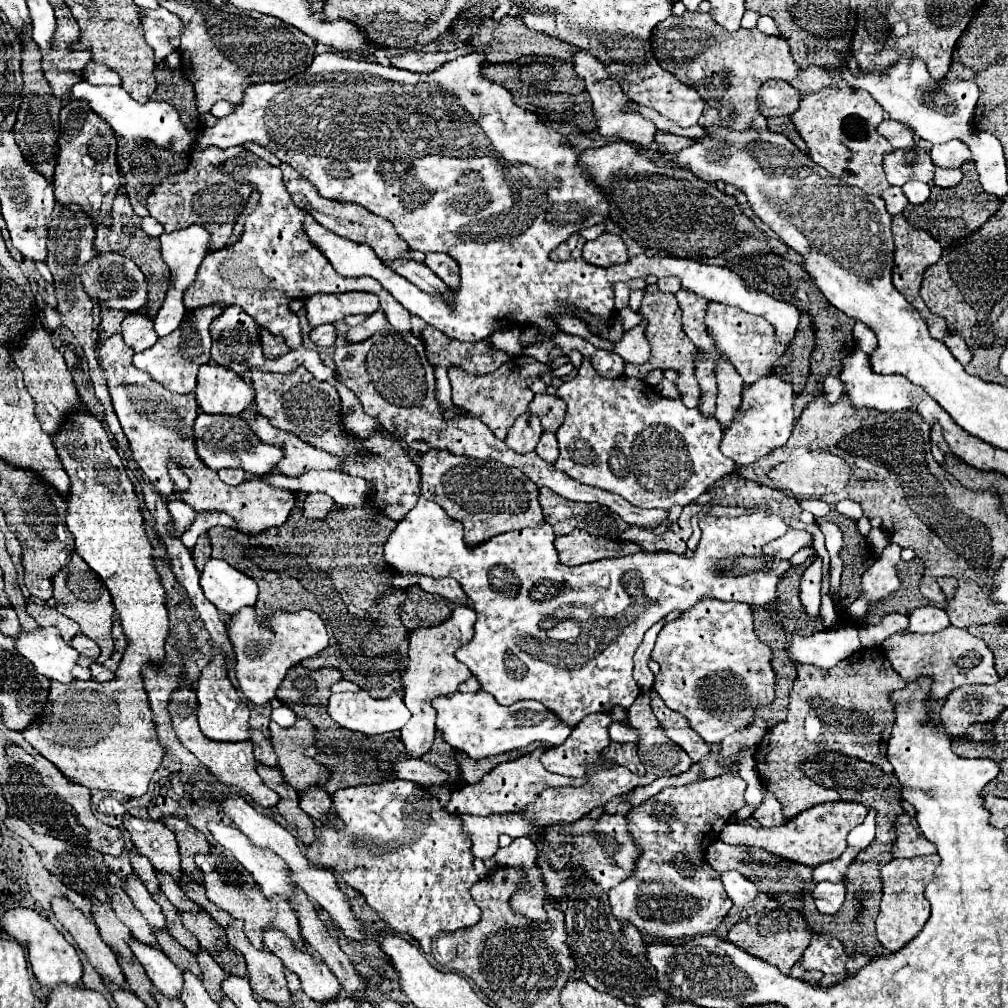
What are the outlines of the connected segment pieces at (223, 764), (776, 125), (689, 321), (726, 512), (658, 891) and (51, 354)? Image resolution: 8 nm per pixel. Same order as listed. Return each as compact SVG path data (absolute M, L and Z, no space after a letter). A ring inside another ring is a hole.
M182 682L180 688L176 688L170 694L170 702L168 702L168 712L172 716L172 728L176 732L176 736L180 738L180 742L226 786L234 786L240 792L244 792L256 806L262 808L274 808L278 802L278 794L274 790L270 790L262 778L256 774L256 762L254 762L254 754L252 754L252 742L244 740L244 742L216 742L216 740L208 740L200 728L198 728L198 720L196 720L196 708L198 708L198 700L196 700L196 692L192 690L192 686L188 682Z
M768 118L768 128L772 132L782 132L784 136L788 136L804 154L808 154L808 146L804 144L804 140L800 138L800 134L796 134L796 128L790 124L790 118Z
M678 290L674 296L678 300L678 306L682 308L682 322L686 336L694 342L696 348L708 350L708 354L712 354L712 338L704 334L704 310L708 302L704 302L704 298L688 290Z
M712 506L710 514L712 516L740 516L740 514L750 514L752 510L746 508L730 508L730 506Z
M736 772L700 778L688 786L664 788L646 804L628 812L628 826L644 850L636 870L610 890L612 914L634 924L642 934L682 938L710 934L732 908L724 894L720 874L706 862L706 848L718 840L724 824L744 806L746 782Z
M34 324L32 330L20 340L20 344L10 348L10 354L12 354L14 362L16 362L16 366L24 374L26 390L30 392L30 396L36 402L34 412L36 412L36 418L40 420L40 424L42 424L42 430L46 434L50 434L50 436L56 434L56 430L60 428L60 424L64 420L64 414L68 414L70 410L80 406L78 392L74 388L72 376L70 376L70 372L68 372L68 368L64 364L62 354L54 350L48 332L40 324Z

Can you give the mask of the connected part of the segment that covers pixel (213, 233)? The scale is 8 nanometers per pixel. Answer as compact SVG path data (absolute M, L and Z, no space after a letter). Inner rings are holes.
M212 146L202 152L196 152L192 156L188 168L184 172L176 174L172 178L172 182L168 182L168 178L162 178L160 184L156 188L152 188L152 192L146 198L148 214L164 226L166 234L180 230L180 228L188 228L192 224L204 226L210 234L208 252L224 248L232 234L236 218L244 210L244 204L246 204L250 192L254 192L254 186L234 182L230 174L220 170L220 164L226 162L228 158L240 156L242 152L246 152L242 146L234 146L228 150Z

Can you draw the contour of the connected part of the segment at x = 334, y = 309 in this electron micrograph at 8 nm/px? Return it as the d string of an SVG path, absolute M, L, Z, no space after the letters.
M348 292L348 294L314 294L304 300L306 308L306 318L310 326L320 326L320 324L334 324L338 320L344 320L346 316L352 314L374 314L378 310L378 296L368 294L368 292Z

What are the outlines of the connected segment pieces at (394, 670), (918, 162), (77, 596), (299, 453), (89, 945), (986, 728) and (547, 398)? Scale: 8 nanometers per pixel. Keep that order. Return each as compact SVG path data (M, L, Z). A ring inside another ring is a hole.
M296 493L296 502L290 518L280 528L266 530L256 536L240 534L234 528L216 526L208 530L212 544L212 558L220 558L228 562L232 568L244 572L252 580L256 580L260 594L256 602L256 620L260 626L266 626L268 614L274 610L296 612L308 608L316 612L328 630L330 644L320 654L302 660L300 664L306 668L338 668L344 678L354 678L354 682L368 690L370 694L380 694L378 698L388 698L396 690L402 688L400 672L408 660L408 630L402 626L398 618L398 606L404 602L404 590L392 590L388 586L388 578L392 578L392 568L382 558L382 546L396 528L396 522L390 522L386 516L368 514L364 506L344 506L340 512L330 512L326 520L308 520L302 516L302 505L306 493Z
M916 144L908 150L892 150L884 154L884 172L890 186L902 186L908 180L930 184L934 178L934 164L930 152Z
M72 552L70 562L52 576L52 586L54 586L56 610L62 612L64 616L72 618L80 626L80 632L86 634L88 638L92 638L100 646L102 652L98 656L98 662L100 664L106 662L114 652L112 634L110 634L114 604L112 604L112 596L110 596L108 588L104 586L104 582L100 580L100 576L76 552Z
M256 414L256 420L250 426L252 430L256 430L256 434L260 434L260 438L264 438L264 442L272 442L274 446L280 446L284 450L286 456L284 456L284 462L280 462L280 472L286 476L298 476L300 472L304 474L308 470L320 470L320 468L326 468L326 470L340 468L340 460L336 456L324 454L314 446L308 446L294 434L276 430L260 414Z
M52 898L52 912L56 920L72 934L78 948L86 954L88 962L96 968L96 972L104 978L112 978L118 986L128 986L124 982L124 974L120 974L120 964L116 962L116 954L108 944L102 942L98 928L92 920L88 920L80 908L76 908L68 898Z
M976 724L968 728L968 738L972 738L974 742L986 742L990 732L992 732L992 724Z
M536 394L534 400L530 402L528 410L532 414L538 414L544 430L552 430L552 432L556 432L560 428L560 424L564 422L564 416L566 416L564 400L550 396L550 394Z

